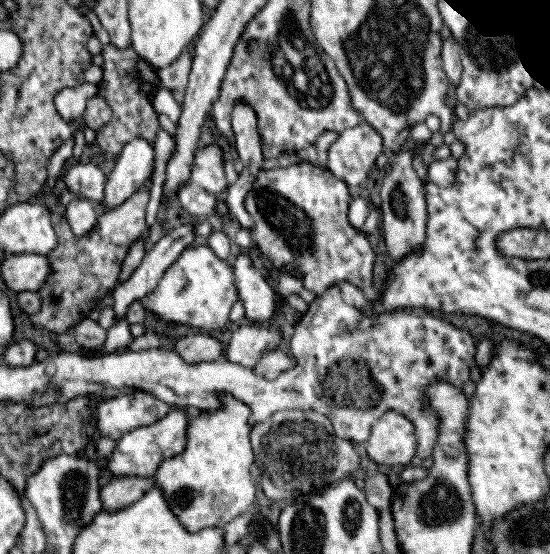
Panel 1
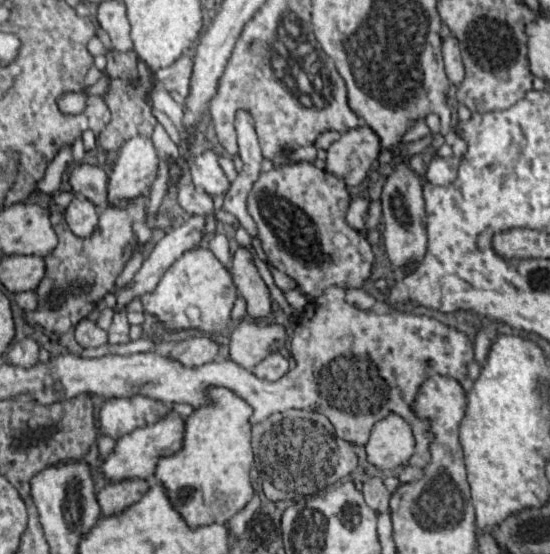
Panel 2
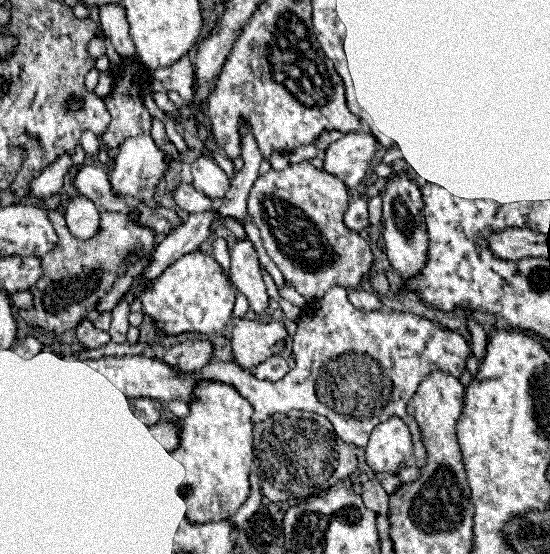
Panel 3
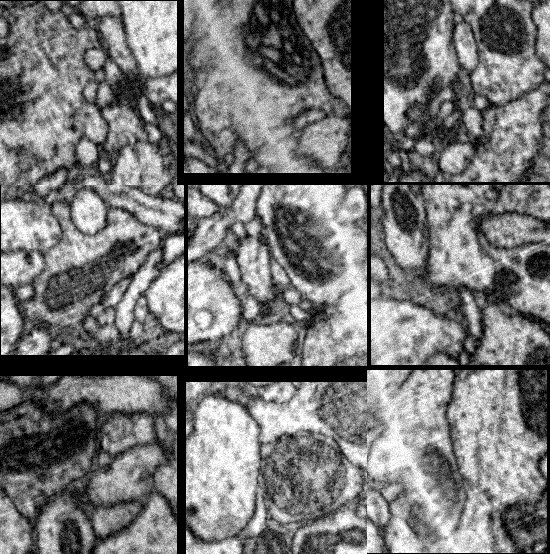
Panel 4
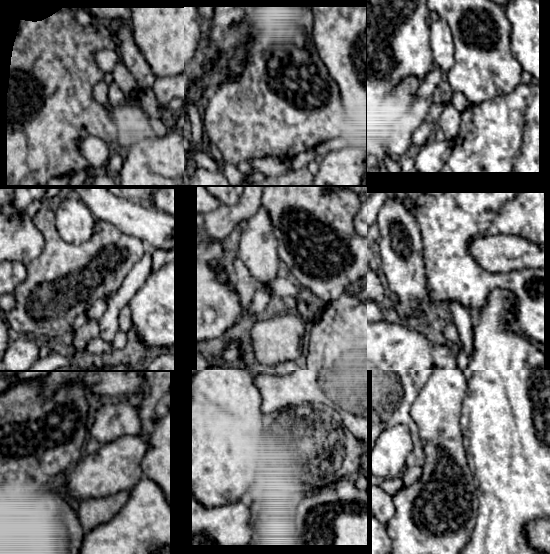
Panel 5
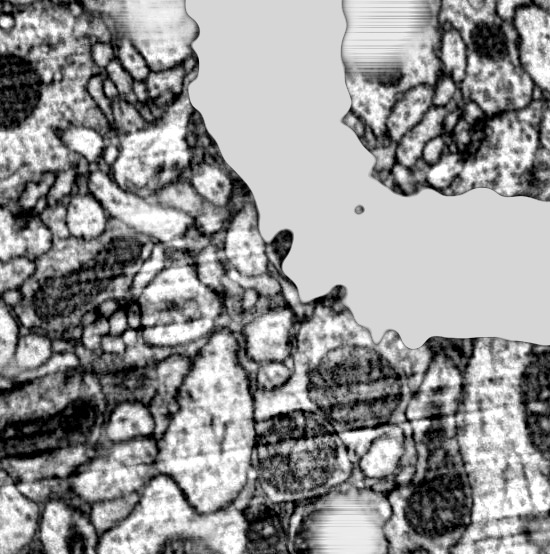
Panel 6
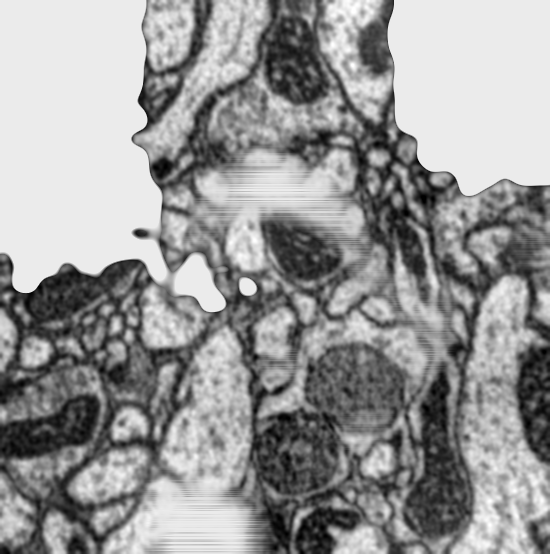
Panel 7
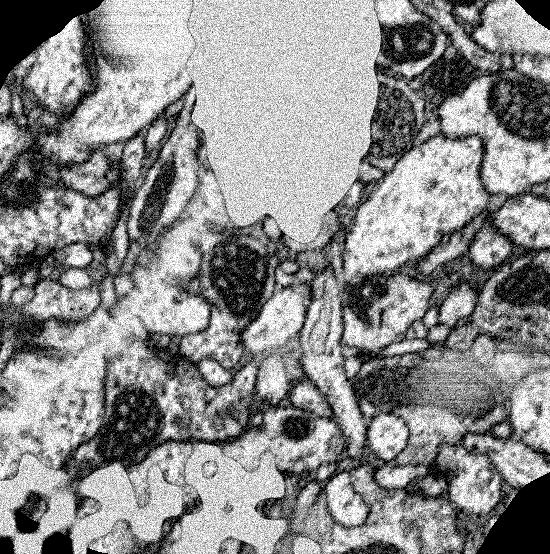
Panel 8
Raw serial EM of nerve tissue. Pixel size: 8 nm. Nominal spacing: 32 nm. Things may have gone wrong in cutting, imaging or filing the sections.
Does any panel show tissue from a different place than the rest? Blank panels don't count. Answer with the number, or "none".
none

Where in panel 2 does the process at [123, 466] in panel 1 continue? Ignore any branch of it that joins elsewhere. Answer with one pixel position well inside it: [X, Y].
[136, 457]

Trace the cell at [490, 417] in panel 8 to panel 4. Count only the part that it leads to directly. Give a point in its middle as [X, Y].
[80, 270]

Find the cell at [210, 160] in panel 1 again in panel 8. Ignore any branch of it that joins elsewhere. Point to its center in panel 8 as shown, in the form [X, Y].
[273, 383]

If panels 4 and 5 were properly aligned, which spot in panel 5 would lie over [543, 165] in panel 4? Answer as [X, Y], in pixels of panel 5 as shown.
[519, 164]

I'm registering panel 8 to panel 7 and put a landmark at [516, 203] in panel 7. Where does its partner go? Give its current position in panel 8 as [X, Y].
[37, 187]

